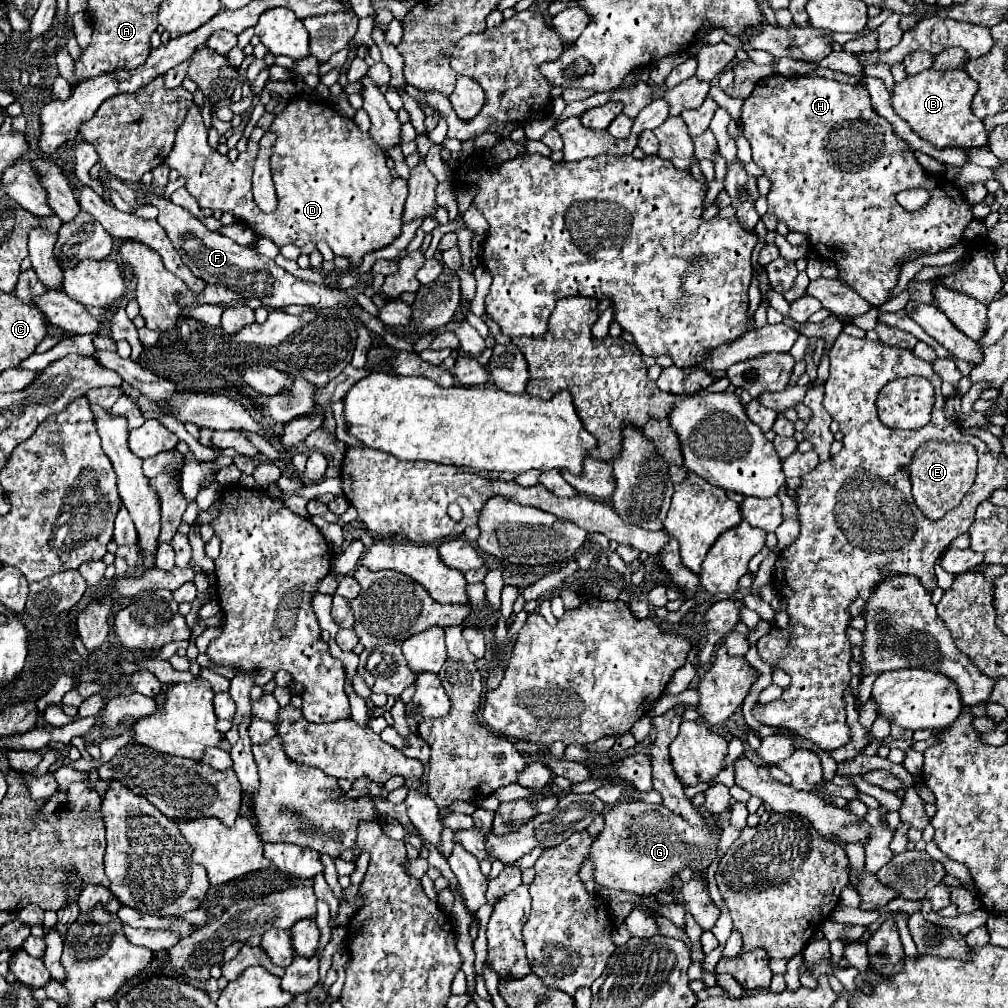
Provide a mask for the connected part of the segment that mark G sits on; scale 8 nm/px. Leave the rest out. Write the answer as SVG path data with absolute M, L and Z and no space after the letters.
M619 802L605 812L605 828L597 836L591 846L589 860L595 862L595 880L599 886L617 888L625 892L637 892L645 896L655 896L663 892L663 886L671 882L671 878L679 876L683 868L691 868L693 872L707 872L707 868L719 856L719 836L711 838L711 828L691 826L679 814L671 814L665 806L655 806L647 802Z

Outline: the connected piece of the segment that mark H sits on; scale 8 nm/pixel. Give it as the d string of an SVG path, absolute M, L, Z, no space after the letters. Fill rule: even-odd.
M781 74L777 76L769 76L769 78L763 78L757 88L753 90L753 94L745 100L745 106L743 106L743 114L741 114L741 128L743 128L743 136L751 142L751 148L753 148L753 162L757 166L761 166L765 170L765 176L771 180L771 192L767 196L767 202L769 202L769 212L775 214L781 222L785 222L789 226L791 232L801 232L809 238L809 244L813 246L813 250L821 256L821 258L827 258L831 262L835 262L837 270L839 270L839 278L851 286L853 290L857 290L871 306L881 306L885 302L891 300L891 290L897 286L897 280L899 280L899 272L901 272L901 266L903 262L907 262L905 254L937 254L937 252L943 252L947 248L953 248L957 244L963 244L965 242L965 228L971 220L975 220L973 212L971 212L971 204L963 198L963 192L953 184L949 182L947 178L943 176L931 176L925 172L925 168L917 162L917 158L913 156L913 150L911 146L899 138L893 130L893 126L883 118L879 116L873 106L871 106L871 98L869 98L869 92L865 88L865 84L845 84L845 82L835 82L835 80L827 80L827 78L809 78L809 76L795 76L795 78L785 78ZM907 188L927 188L931 198L929 202L915 210L915 212L907 212L905 208L899 206L899 202L895 200L895 196L901 192L901 190L907 190Z

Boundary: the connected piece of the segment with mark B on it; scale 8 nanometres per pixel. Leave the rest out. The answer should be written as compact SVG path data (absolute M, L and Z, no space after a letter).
M929 68L915 76L907 76L903 82L895 84L891 106L895 114L901 116L919 138L931 142L933 146L975 148L983 146L987 140L983 122L975 118L975 114L971 112L971 100L975 92L977 92L977 82L965 70L937 72Z

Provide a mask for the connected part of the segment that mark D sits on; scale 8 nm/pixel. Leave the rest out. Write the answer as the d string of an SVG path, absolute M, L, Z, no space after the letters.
M295 98L285 106L283 112L279 112L279 122L273 122L269 130L273 130L273 126L277 142L273 146L271 172L277 192L277 208L271 214L265 214L257 208L251 192L251 174L259 150L259 140L265 136L265 130L261 128L253 130L247 152L239 154L239 158L231 164L227 156L221 156L207 144L207 128L203 126L201 110L197 106L191 106L185 122L177 130L175 146L165 162L169 164L169 168L175 168L183 178L187 178L185 188L201 208L233 212L233 216L245 222L257 236L269 236L279 248L285 244L295 244L301 248L307 242L325 240L335 256L343 256L351 262L351 266L359 266L367 252L389 246L401 234L407 182L403 178L391 176L385 164L387 154L383 154L383 150L375 150L375 142L371 142L371 138L367 138L367 134L361 132L351 118L341 116L329 104Z

